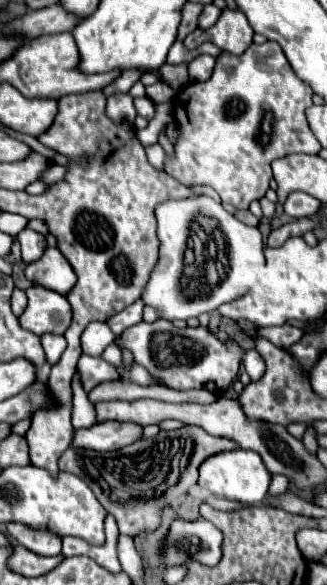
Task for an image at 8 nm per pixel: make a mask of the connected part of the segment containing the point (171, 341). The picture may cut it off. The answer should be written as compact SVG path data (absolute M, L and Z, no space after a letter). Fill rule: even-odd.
M158 320L154 324L140 322L136 326L126 328L120 340L115 339L114 343L119 348L128 348L133 356L136 356L136 364L144 366L154 378L178 390L206 388L214 394L222 394L238 376L238 370L242 366L252 380L258 380L264 374L262 356L256 350L238 348L238 342L232 338L222 342L218 334L212 332L208 326L196 326L196 328L186 326L180 330L172 326L168 320Z

